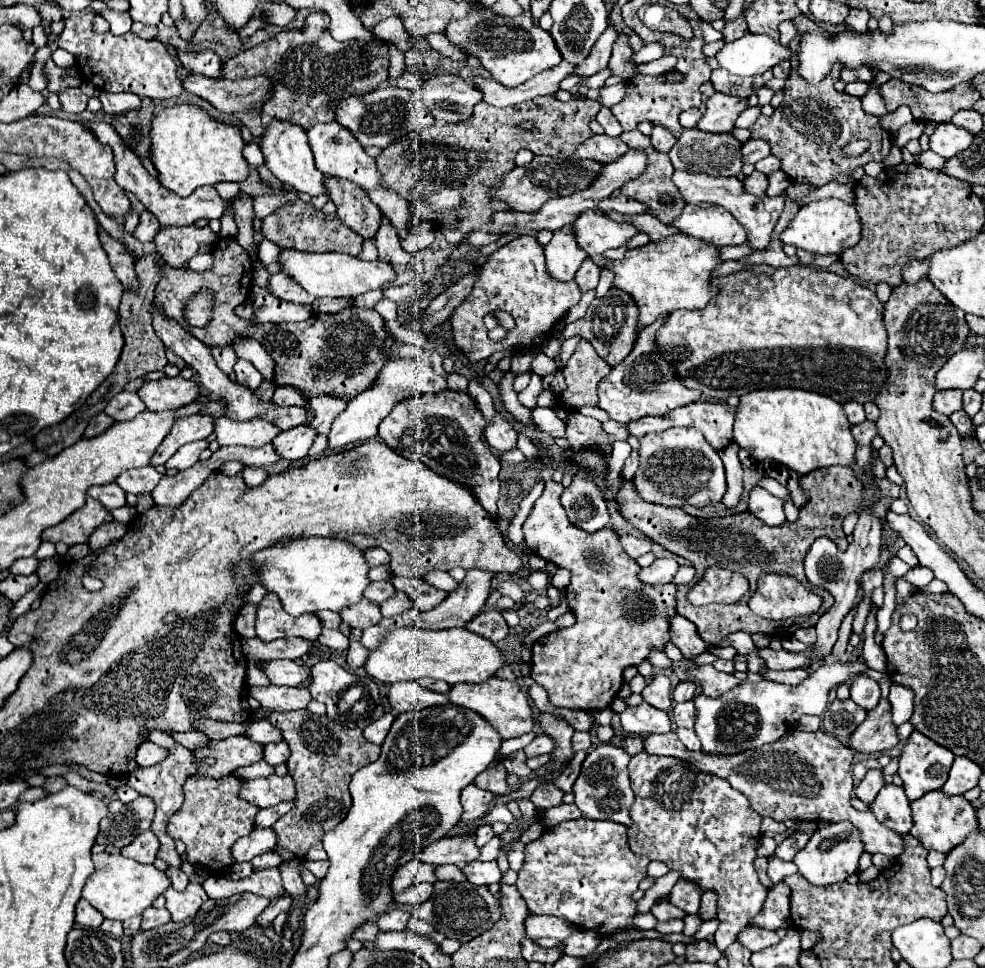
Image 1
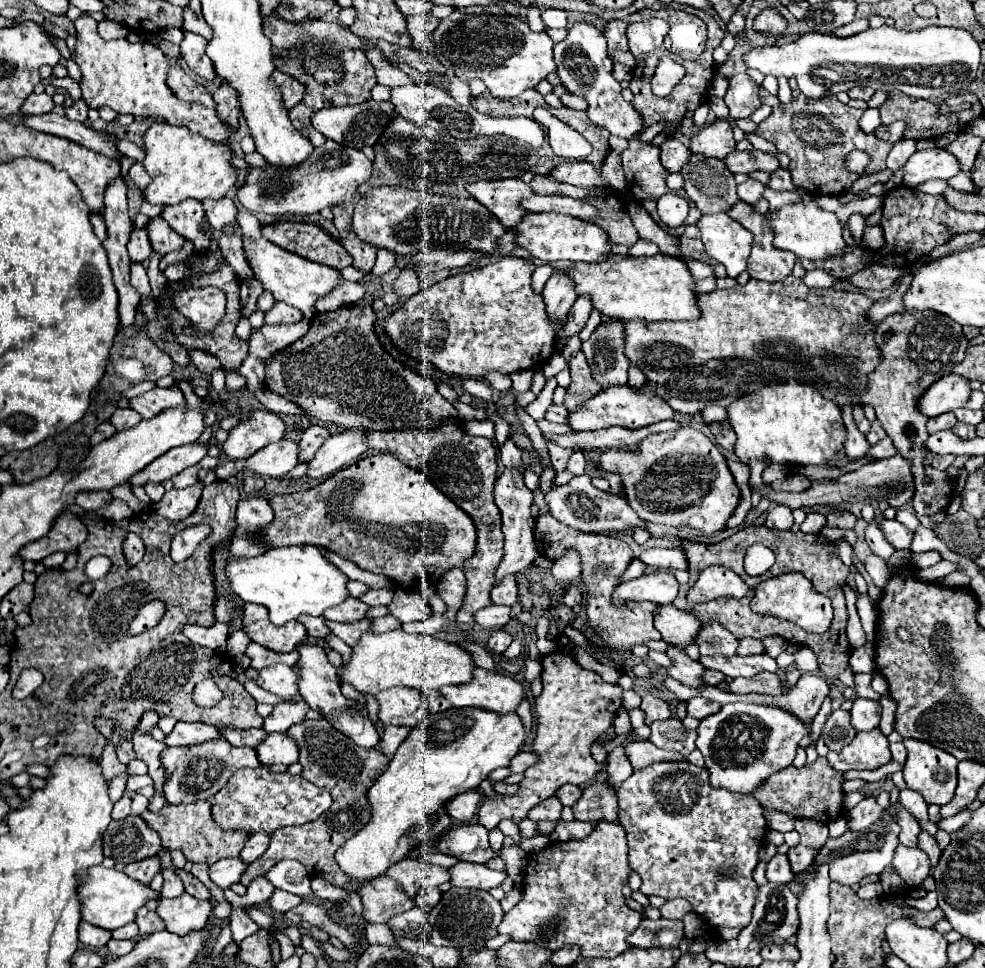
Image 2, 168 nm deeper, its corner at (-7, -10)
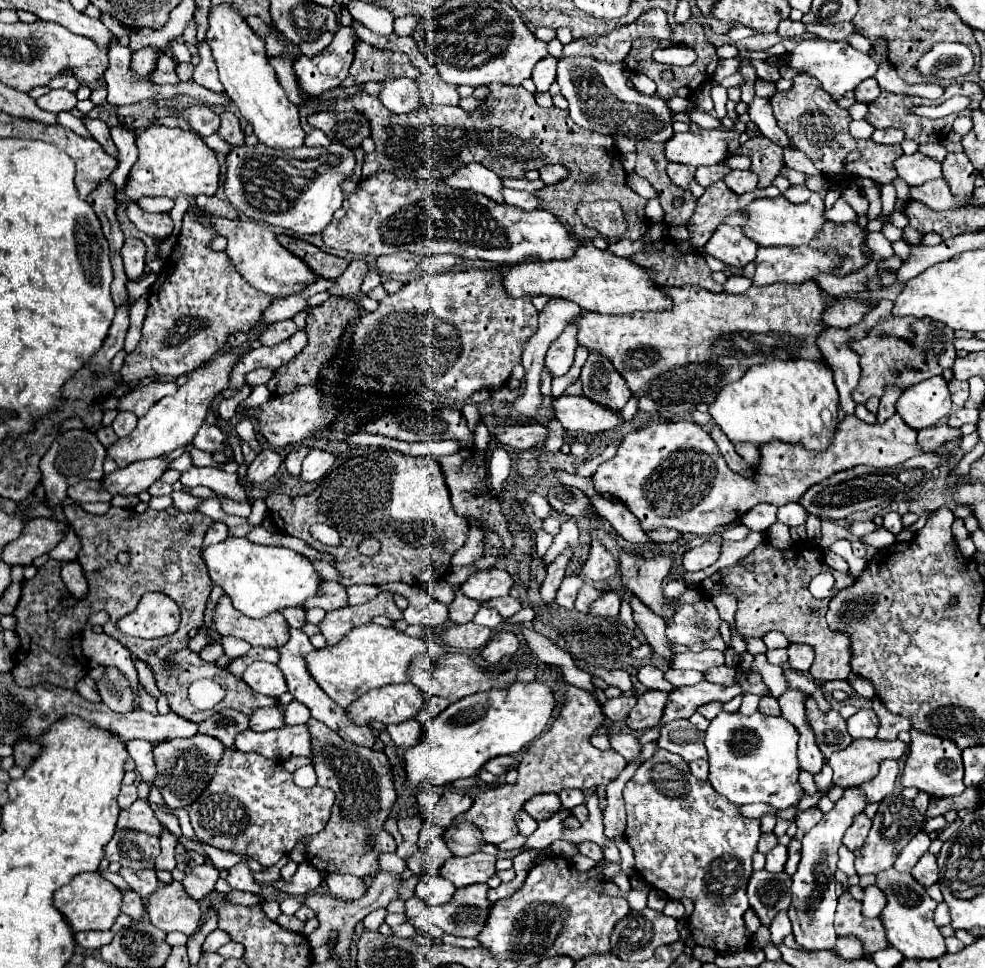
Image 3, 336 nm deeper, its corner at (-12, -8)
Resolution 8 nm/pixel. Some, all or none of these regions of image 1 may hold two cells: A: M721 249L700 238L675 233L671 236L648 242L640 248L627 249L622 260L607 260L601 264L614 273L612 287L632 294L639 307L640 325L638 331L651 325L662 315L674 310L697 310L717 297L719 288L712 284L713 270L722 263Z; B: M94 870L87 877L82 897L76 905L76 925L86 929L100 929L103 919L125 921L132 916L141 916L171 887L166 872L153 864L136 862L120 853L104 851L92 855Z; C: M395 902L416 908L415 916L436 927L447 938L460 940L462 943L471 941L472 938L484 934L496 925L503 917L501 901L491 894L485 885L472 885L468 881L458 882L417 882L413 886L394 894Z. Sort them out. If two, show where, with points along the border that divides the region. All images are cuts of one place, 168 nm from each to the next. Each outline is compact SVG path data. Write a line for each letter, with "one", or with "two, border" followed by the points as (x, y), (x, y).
A: one
B: two, border (82, 897), (94, 907), (104, 918)
C: two, border (434, 885), (431, 895), (416, 908)

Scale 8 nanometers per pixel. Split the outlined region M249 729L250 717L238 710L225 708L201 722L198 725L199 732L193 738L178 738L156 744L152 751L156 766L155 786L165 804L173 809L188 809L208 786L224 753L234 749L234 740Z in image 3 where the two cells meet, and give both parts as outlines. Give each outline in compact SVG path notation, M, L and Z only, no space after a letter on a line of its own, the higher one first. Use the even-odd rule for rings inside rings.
M225 708L198 725L198 734L221 741L228 749L234 749L237 736L250 729L250 717L238 710Z
M198 733L193 738L178 738L156 744L152 751L156 766L155 786L165 804L173 809L188 809L208 786L227 750L221 741Z

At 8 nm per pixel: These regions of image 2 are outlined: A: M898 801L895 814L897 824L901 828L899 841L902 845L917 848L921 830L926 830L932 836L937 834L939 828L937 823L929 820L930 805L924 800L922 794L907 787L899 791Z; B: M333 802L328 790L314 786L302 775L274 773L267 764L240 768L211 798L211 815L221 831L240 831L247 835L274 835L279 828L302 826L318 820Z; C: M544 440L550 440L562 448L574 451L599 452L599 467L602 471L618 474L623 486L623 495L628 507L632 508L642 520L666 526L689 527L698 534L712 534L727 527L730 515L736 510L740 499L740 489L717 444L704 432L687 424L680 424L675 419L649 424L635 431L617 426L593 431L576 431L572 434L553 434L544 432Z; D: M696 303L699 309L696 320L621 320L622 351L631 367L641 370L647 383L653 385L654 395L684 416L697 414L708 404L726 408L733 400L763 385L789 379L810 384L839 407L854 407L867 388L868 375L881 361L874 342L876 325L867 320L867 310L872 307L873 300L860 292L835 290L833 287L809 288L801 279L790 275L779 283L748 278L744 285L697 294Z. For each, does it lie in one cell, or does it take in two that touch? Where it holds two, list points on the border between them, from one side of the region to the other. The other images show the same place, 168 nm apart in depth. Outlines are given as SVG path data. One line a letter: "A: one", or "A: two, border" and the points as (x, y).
A: two, border (899, 803), (913, 816), (921, 829)
B: one
C: two, border (681, 424), (679, 427), (671, 430), (650, 433), (634, 447), (610, 447), (599, 452)
D: one

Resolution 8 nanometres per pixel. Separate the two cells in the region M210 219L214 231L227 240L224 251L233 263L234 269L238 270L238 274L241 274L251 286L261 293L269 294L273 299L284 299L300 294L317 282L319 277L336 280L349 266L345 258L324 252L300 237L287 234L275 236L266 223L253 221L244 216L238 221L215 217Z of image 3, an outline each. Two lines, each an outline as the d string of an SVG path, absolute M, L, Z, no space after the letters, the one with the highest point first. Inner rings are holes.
M244 216L238 221L215 217L210 219L214 231L227 240L224 251L233 263L234 269L261 293L269 294L273 299L289 298L304 292L319 280L320 276L316 275L303 259L289 252L277 241L273 230L266 223L253 221Z
M279 234L276 237L284 248L303 259L320 277L336 280L349 266L349 262L345 258L324 252L321 248L309 244L300 237L288 236L287 234Z

